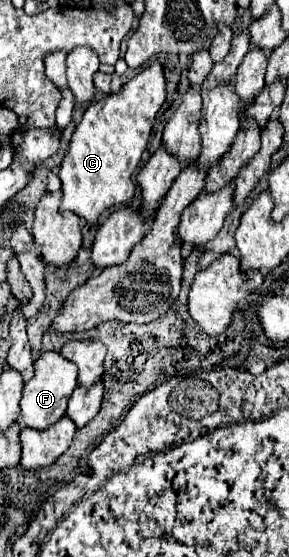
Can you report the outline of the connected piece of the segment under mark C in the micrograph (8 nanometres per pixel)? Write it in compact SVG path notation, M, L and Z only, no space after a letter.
M153 62L133 80L129 80L121 92L103 96L89 104L73 132L69 152L59 170L63 192L61 210L69 210L79 218L95 224L105 210L131 202L135 194L133 174L147 148L155 116L163 102L163 68L159 62Z

